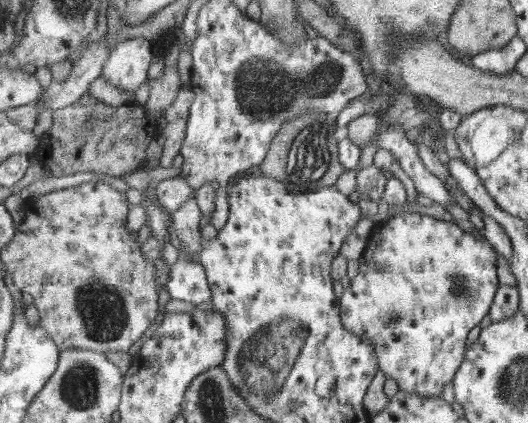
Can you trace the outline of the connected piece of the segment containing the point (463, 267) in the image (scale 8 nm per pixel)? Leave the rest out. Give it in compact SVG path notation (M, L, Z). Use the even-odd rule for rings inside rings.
M407 212L378 224L378 232L369 236L359 272L341 298L341 320L346 329L363 335L374 346L379 370L394 378L400 391L441 396L444 385L453 383L465 359L470 330L476 328L491 312L500 288L498 250L482 234L466 233L462 224L438 220L438 216Z

